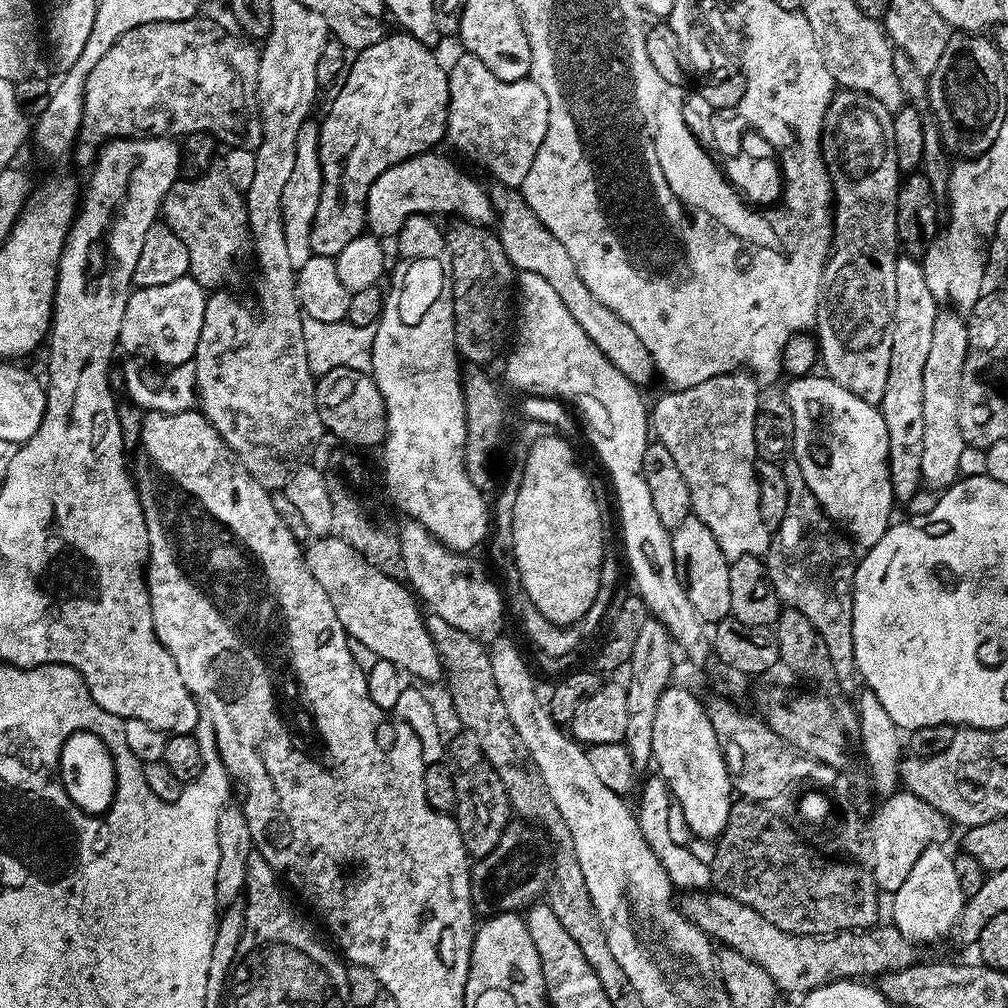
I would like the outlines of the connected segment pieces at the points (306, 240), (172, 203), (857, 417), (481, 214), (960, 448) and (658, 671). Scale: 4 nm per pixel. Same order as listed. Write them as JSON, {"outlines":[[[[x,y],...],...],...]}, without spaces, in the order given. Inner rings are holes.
{"outlines":[[[[309,118],[302,122],[302,130],[298,130],[298,143],[294,146],[294,170],[286,181],[286,190],[282,190],[282,230],[286,236],[290,266],[297,270],[306,266],[306,262],[313,255],[310,250],[310,230],[321,194],[320,125],[315,119]]],[[[213,166],[209,168],[206,174],[202,174],[193,180],[186,180],[183,178],[177,179],[176,183],[172,185],[171,190],[166,194],[164,199],[164,206],[162,209],[163,223],[170,226],[170,230],[174,230],[174,234],[178,234],[178,238],[182,238],[182,246],[186,246],[186,254],[190,254],[190,266],[188,267],[190,275],[195,278],[206,290],[220,290],[225,287],[224,284],[232,276],[232,267],[236,264],[236,259],[240,256],[240,251],[245,251],[246,245],[250,240],[250,233],[248,231],[248,206],[246,203],[245,193],[239,192],[234,186],[234,182],[230,182],[230,178],[226,178],[226,174],[219,167]]],[[[827,374],[816,375],[788,380],[786,395],[794,418],[792,452],[824,515],[857,545],[860,543],[861,549],[867,550],[886,534],[894,520],[884,415],[877,405],[862,402],[858,394],[850,394],[846,386],[838,386]]],[[[429,150],[421,155],[412,156],[409,160],[404,160],[401,164],[390,166],[370,186],[370,194],[366,198],[364,207],[364,218],[366,228],[371,235],[377,238],[395,237],[400,228],[411,216],[431,216],[441,218],[447,212],[456,213],[461,220],[469,220],[472,224],[491,225],[494,220],[494,209],[492,207],[492,198],[489,189],[483,188],[476,180],[471,180],[468,176],[463,176],[450,161],[444,156],[435,156],[435,151]]],[[[937,311],[934,318],[934,342],[930,342],[930,354],[926,367],[922,369],[922,466],[920,479],[925,485],[943,490],[956,483],[960,472],[960,459],[964,456],[966,445],[962,430],[958,426],[958,394],[962,390],[962,366],[966,362],[968,349],[968,322],[959,311]]],[[[650,618],[642,631],[638,633],[638,642],[634,642],[634,654],[630,661],[632,673],[626,679],[626,718],[624,722],[624,739],[622,741],[637,770],[643,770],[653,763],[652,747],[654,746],[654,714],[658,712],[658,698],[670,686],[674,663],[671,660],[673,641],[667,626],[660,620]]]]}

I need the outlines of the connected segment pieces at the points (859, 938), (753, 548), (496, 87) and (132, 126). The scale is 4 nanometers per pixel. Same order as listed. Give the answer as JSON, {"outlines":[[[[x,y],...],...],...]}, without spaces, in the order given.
{"outlines":[[[[715,890],[705,891],[703,894],[688,894],[684,897],[682,911],[696,927],[704,931],[705,936],[713,941],[721,940],[724,948],[732,948],[741,952],[750,962],[756,963],[769,974],[781,993],[800,992],[807,994],[815,988],[820,988],[824,984],[830,984],[837,980],[851,981],[853,978],[873,978],[879,977],[885,972],[897,972],[903,968],[909,968],[911,964],[917,963],[917,945],[906,939],[896,927],[873,926],[859,930],[849,930],[837,932],[835,934],[797,934],[795,932],[785,932],[777,924],[770,923],[758,910],[738,902],[734,898],[724,895],[723,892]]],[[[746,370],[732,371],[723,375],[717,375],[696,386],[675,389],[667,391],[668,394],[660,396],[650,408],[650,424],[654,429],[655,439],[673,455],[674,462],[677,463],[678,470],[682,470],[682,478],[686,479],[686,486],[690,490],[690,502],[692,503],[691,515],[697,516],[702,523],[710,526],[710,534],[714,534],[714,542],[718,542],[718,546],[722,550],[722,554],[730,562],[742,558],[743,556],[763,557],[767,553],[770,543],[770,530],[766,526],[766,522],[762,522],[762,514],[758,514],[758,482],[756,481],[756,465],[758,457],[756,455],[757,446],[754,442],[754,418],[757,417],[759,401],[761,397],[761,389]]],[[[460,54],[453,62],[448,73],[448,131],[447,143],[452,143],[460,152],[465,152],[472,160],[477,160],[482,167],[488,168],[496,184],[505,184],[508,188],[519,189],[524,183],[526,174],[530,174],[530,166],[546,138],[546,126],[550,118],[550,102],[546,102],[546,94],[542,94],[542,86],[538,86],[531,78],[502,82],[502,78],[494,78],[490,70],[477,56]]],[[[201,18],[191,20],[159,20],[158,22],[146,22],[142,26],[134,26],[102,54],[98,66],[90,70],[90,74],[84,83],[84,122],[83,131],[93,132],[96,136],[103,138],[183,138],[191,132],[209,132],[216,137],[221,145],[234,148],[256,149],[262,142],[262,126],[260,125],[260,105],[256,94],[256,83],[258,82],[258,66],[260,57],[255,43],[245,42],[239,35],[227,36],[220,28],[207,24]]]]}

